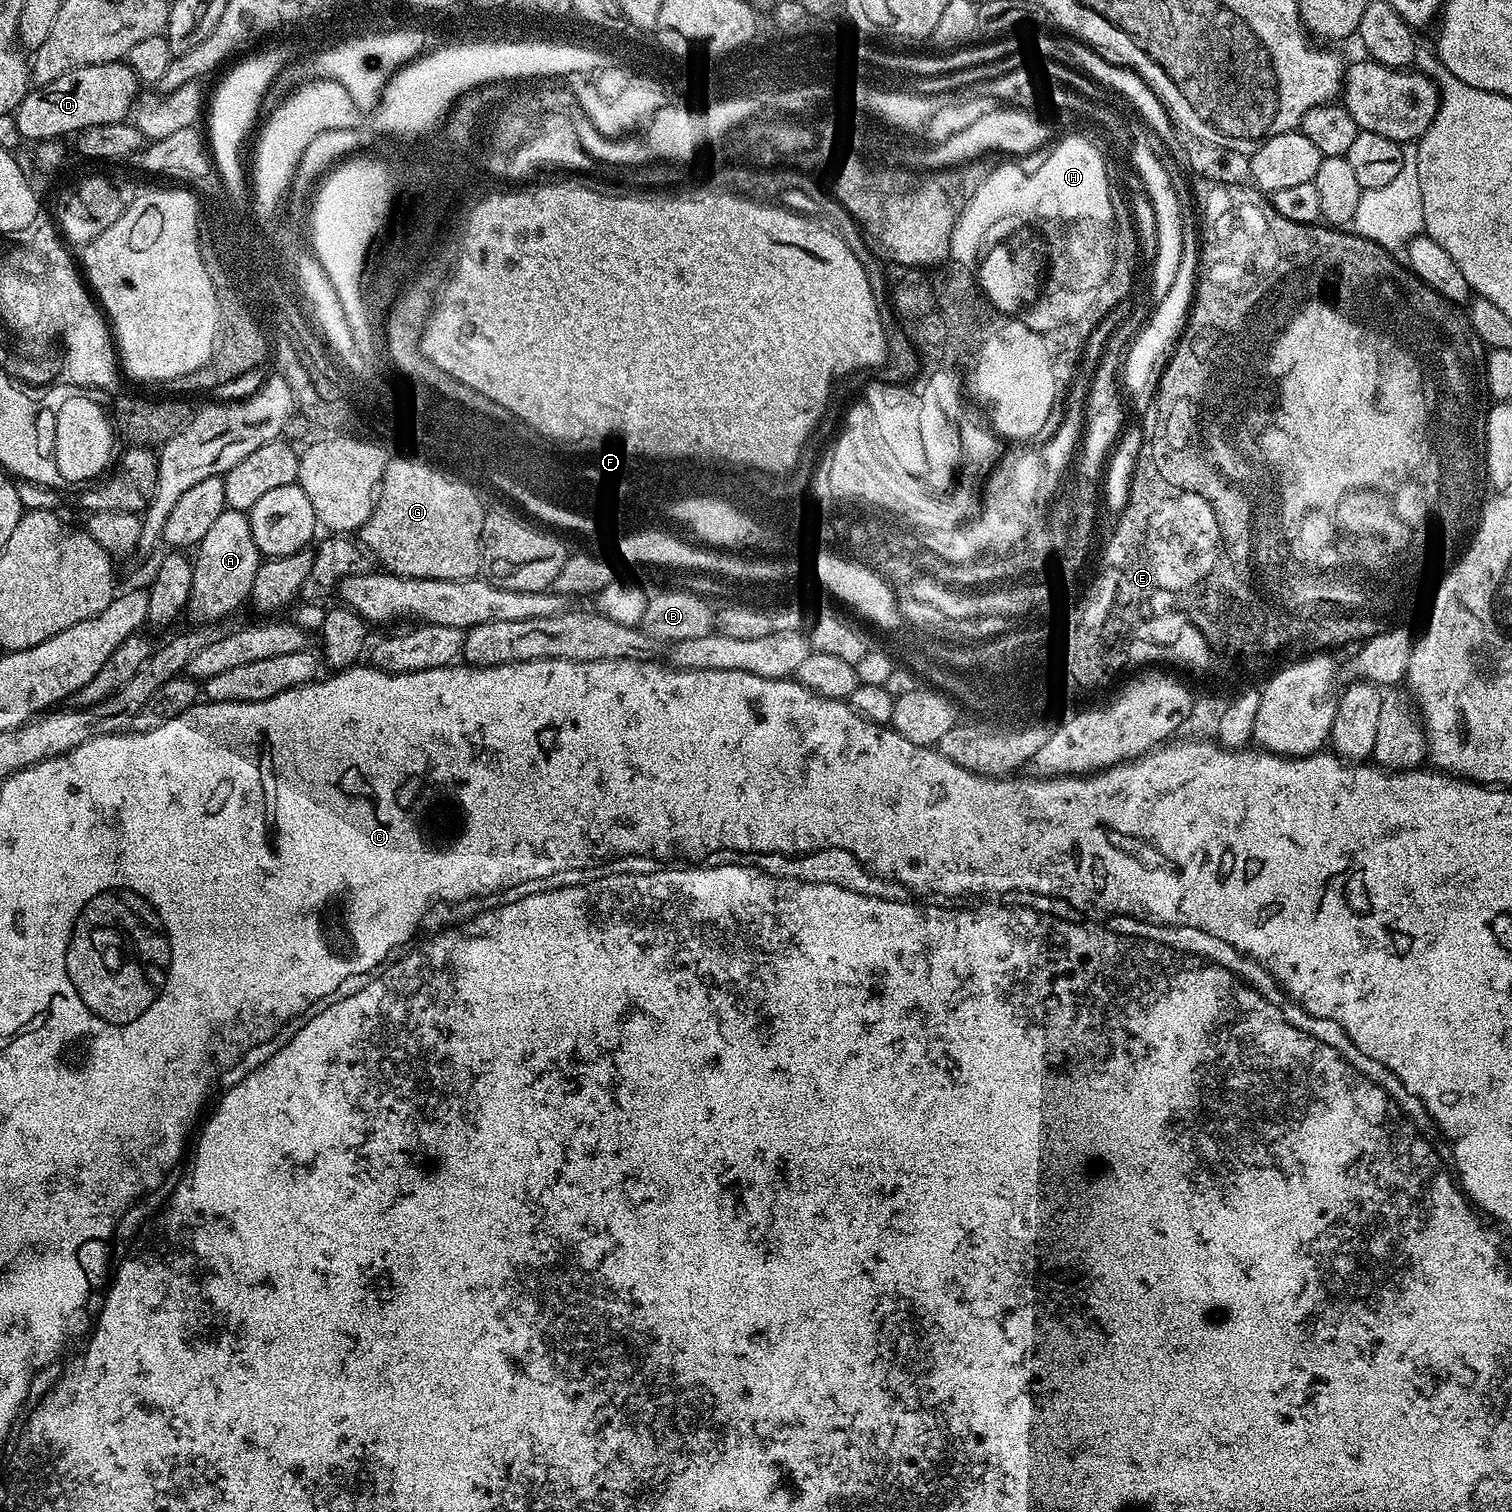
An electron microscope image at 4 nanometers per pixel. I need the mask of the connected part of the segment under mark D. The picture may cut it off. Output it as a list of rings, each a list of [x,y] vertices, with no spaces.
[[[127,62],[82,66],[62,74],[54,82],[33,87],[14,113],[18,130],[25,141],[39,142],[67,137],[90,126],[113,124],[133,111],[137,103],[136,72]]]

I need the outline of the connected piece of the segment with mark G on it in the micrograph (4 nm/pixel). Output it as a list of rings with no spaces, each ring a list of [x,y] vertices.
[[[389,464],[384,471],[384,479],[380,486],[410,486],[410,488],[379,488],[378,499],[375,508],[372,510],[372,516],[365,522],[364,527],[359,529],[358,540],[361,545],[374,557],[381,569],[392,573],[393,576],[413,576],[414,578],[434,578],[435,580],[471,580],[481,571],[482,568],[482,526],[484,525],[485,505],[477,504],[477,497],[468,490],[468,482],[461,480],[451,480],[448,476],[443,476],[437,467],[432,467],[429,472],[424,470],[414,470],[414,466],[402,466],[402,474],[396,474],[396,466],[391,468]]]

